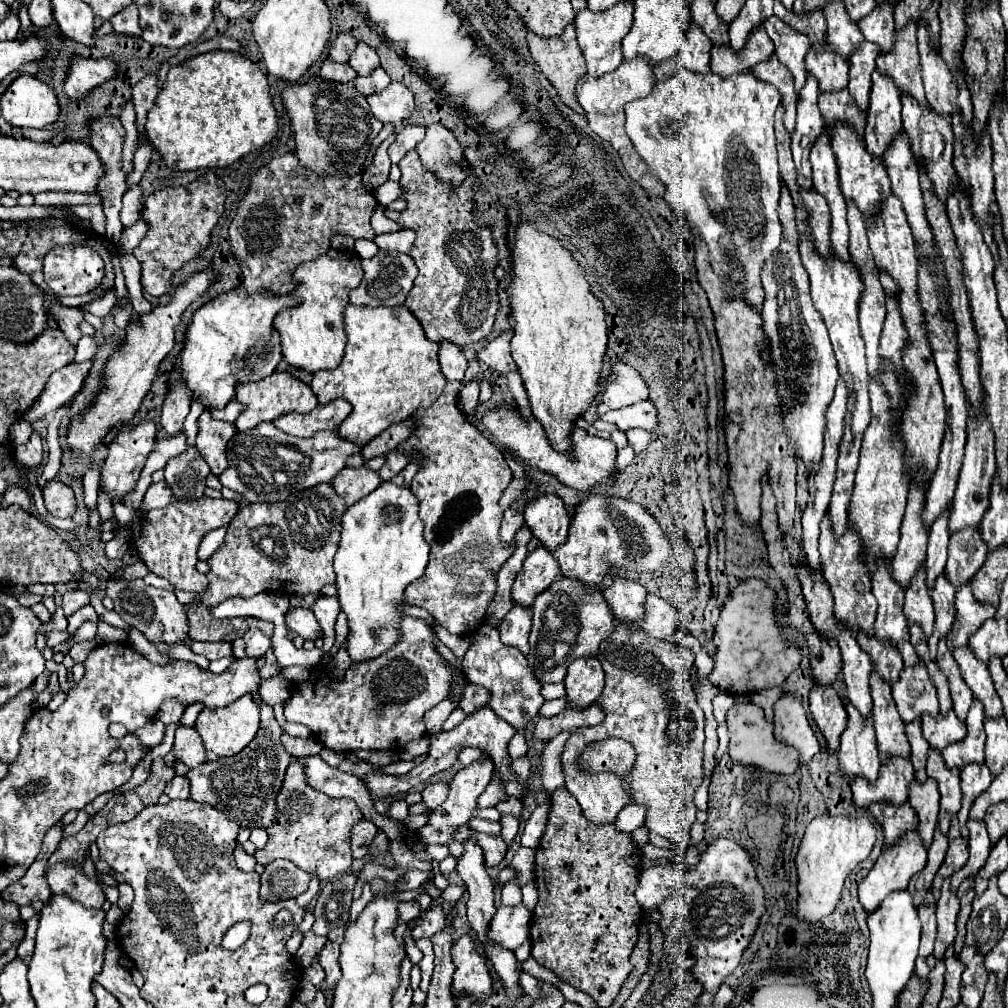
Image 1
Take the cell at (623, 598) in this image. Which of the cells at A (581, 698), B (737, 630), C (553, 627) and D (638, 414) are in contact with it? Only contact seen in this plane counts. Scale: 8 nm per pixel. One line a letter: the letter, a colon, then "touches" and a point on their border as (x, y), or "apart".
A: apart
B: apart
C: touches (607, 603)
D: apart

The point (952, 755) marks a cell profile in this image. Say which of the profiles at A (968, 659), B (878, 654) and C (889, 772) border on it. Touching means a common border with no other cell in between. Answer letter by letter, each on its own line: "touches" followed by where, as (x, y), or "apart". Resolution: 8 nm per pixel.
A: touches (982, 706)
B: apart
C: apart

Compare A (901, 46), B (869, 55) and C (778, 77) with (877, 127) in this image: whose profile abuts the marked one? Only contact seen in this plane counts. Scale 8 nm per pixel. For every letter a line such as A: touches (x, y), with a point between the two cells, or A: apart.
A: touches (890, 79)
B: touches (871, 88)
C: apart

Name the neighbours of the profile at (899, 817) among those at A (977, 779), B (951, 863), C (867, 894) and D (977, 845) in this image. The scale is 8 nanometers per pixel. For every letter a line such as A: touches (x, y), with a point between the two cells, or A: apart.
A: apart
B: apart
C: touches (899, 837)
D: apart

